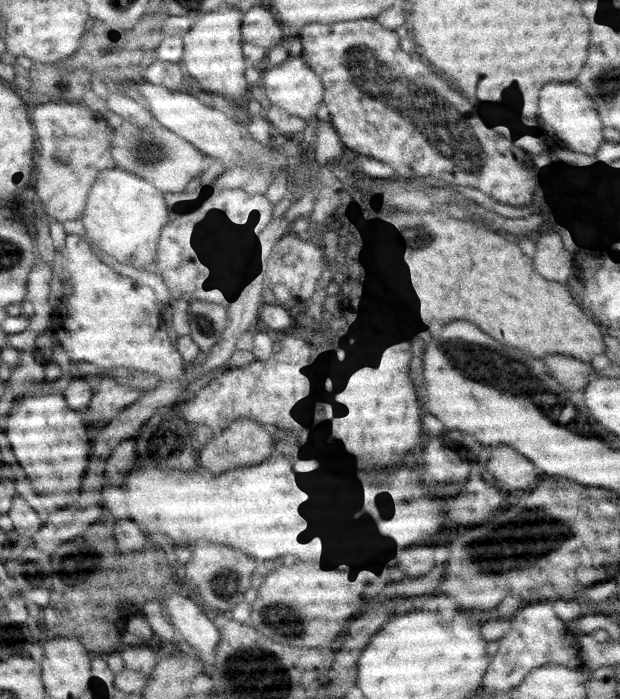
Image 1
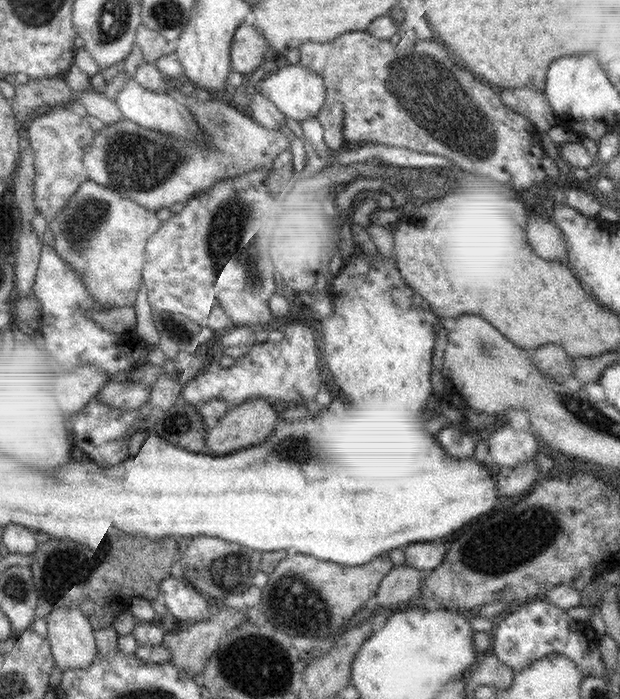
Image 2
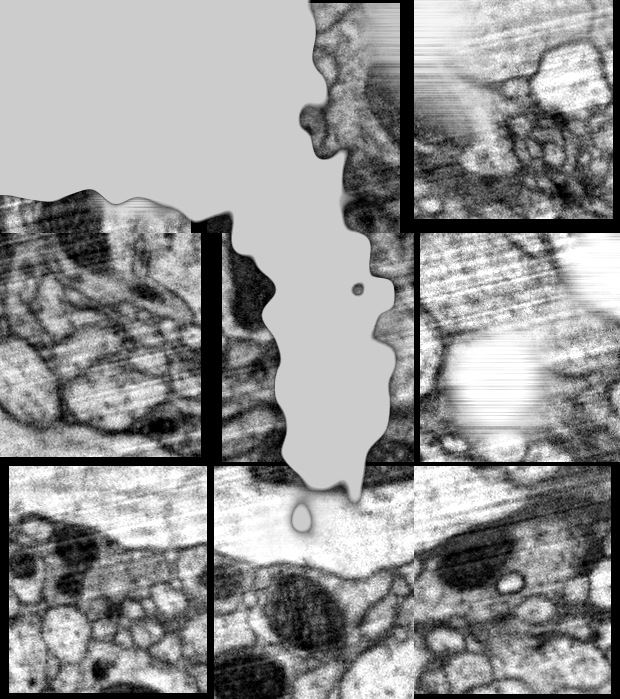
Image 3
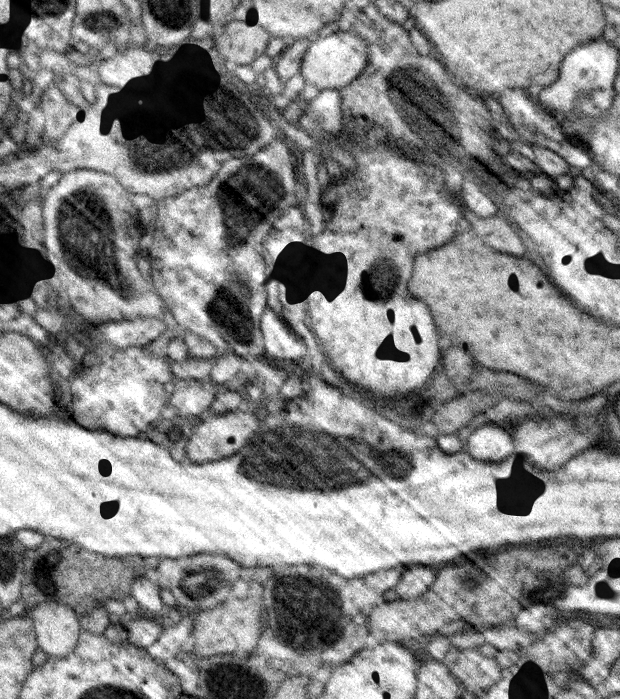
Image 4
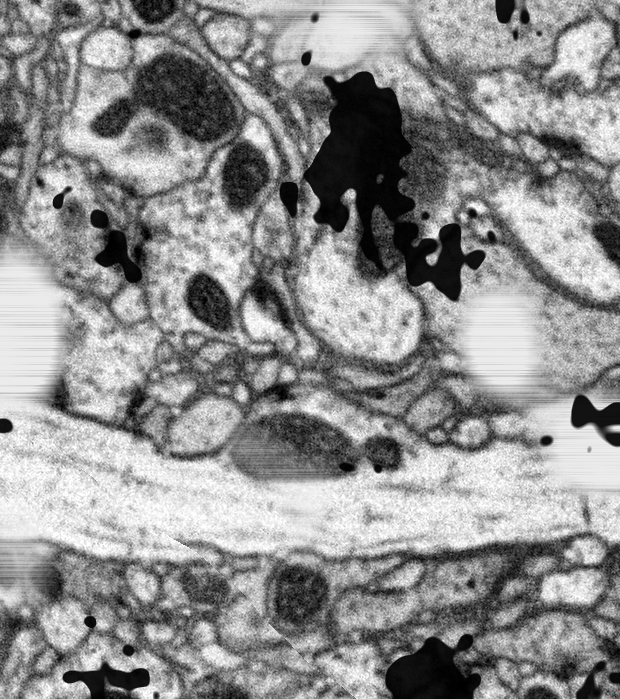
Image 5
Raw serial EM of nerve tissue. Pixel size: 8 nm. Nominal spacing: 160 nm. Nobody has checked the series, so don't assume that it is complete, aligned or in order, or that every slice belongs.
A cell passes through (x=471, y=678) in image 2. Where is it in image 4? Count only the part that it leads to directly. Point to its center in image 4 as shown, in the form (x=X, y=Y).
(x=475, y=673)

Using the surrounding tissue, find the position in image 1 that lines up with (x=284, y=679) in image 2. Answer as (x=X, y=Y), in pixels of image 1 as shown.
(x=276, y=693)

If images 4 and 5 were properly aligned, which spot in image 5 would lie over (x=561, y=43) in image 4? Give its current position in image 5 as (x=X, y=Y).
(x=549, y=33)

